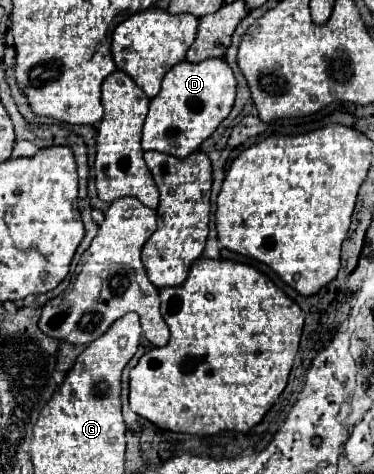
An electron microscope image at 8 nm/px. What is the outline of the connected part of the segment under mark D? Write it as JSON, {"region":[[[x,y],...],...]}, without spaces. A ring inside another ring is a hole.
{"region":[[[224,58],[204,62],[178,62],[162,80],[162,90],[150,100],[150,110],[142,128],[142,148],[186,158],[218,128],[230,114],[236,98],[236,80]]]}

